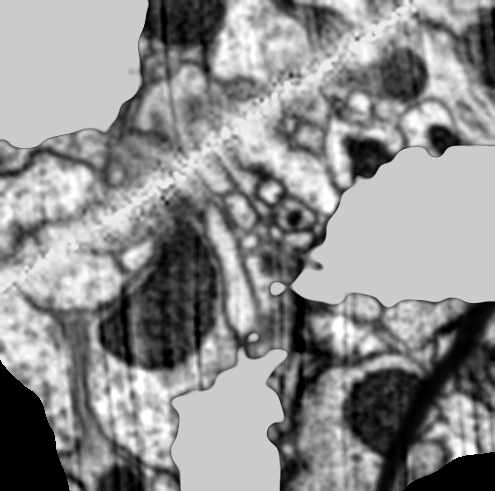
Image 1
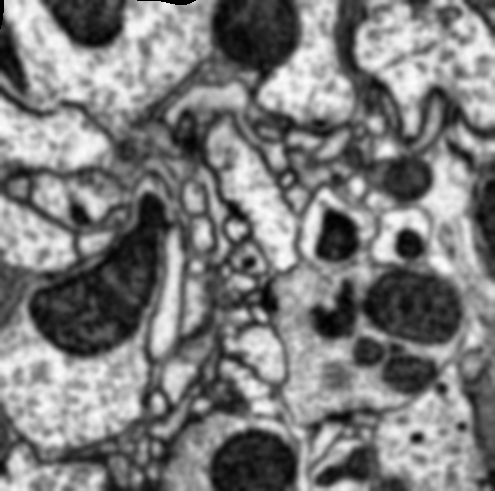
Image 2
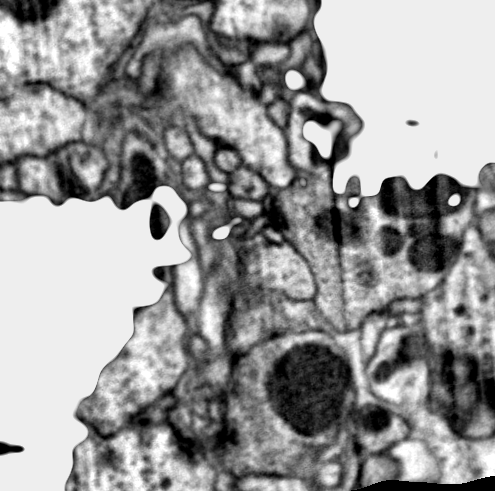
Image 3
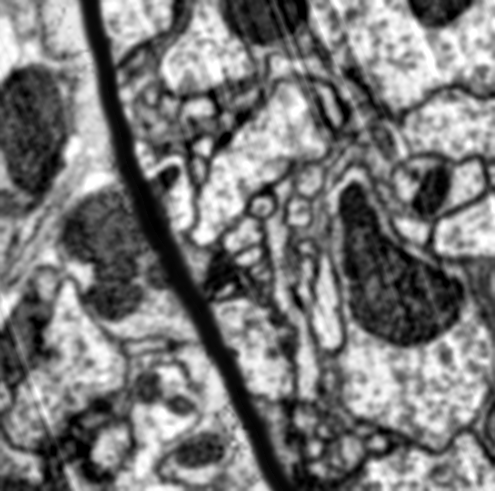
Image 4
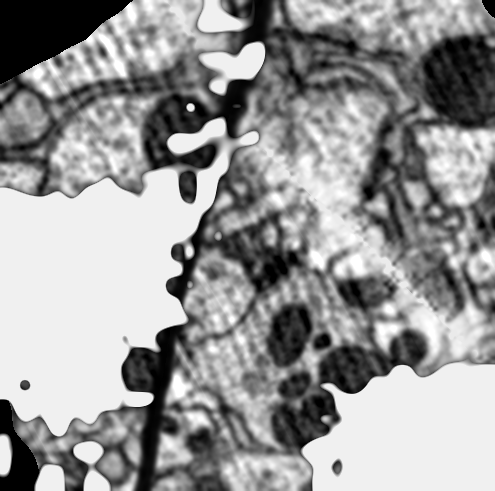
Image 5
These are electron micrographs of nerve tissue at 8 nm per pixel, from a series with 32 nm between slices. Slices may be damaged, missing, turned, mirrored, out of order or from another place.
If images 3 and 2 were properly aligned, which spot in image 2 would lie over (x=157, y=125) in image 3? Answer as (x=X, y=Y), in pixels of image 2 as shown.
(x=177, y=176)

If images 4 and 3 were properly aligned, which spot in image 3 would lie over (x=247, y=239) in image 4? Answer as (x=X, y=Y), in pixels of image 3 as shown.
(x=243, y=189)

